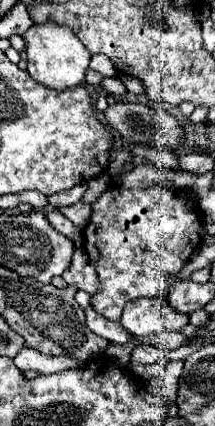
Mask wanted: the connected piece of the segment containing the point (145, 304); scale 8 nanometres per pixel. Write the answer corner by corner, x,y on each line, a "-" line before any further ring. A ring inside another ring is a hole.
141,297
125,303
119,323
133,335
155,335
159,331
181,331
189,317
173,311
163,297

